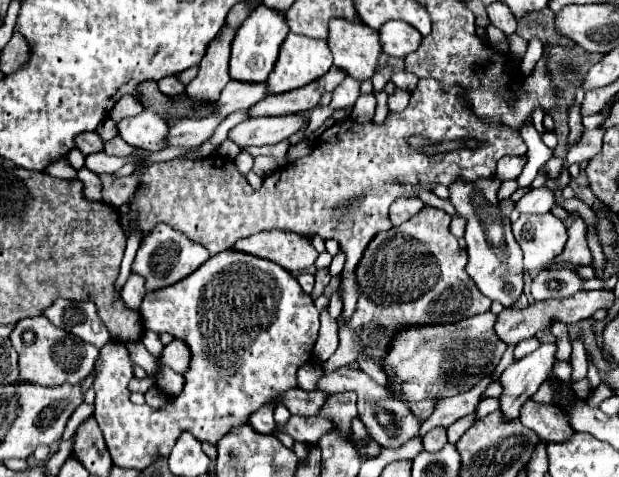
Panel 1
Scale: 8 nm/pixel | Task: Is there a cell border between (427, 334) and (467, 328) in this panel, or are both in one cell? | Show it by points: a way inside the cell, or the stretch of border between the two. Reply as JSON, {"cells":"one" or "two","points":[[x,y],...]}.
{"cells":"one","points":[[448,334]]}

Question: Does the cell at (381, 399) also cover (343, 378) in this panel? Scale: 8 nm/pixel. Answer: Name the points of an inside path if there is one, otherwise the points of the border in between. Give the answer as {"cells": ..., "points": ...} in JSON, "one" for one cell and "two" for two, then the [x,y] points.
{"cells":"one","points":[[362,386]]}

